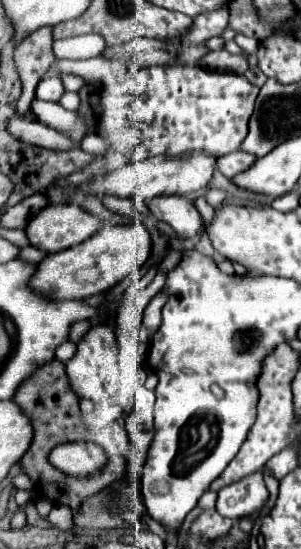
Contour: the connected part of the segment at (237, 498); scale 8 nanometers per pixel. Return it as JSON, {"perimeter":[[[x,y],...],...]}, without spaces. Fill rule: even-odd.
{"perimeter":[[[258,470],[222,488],[216,500],[216,510],[226,518],[236,520],[242,516],[250,516],[254,510],[258,510],[266,502],[266,498],[268,498],[268,490],[264,486],[262,472]]]}

